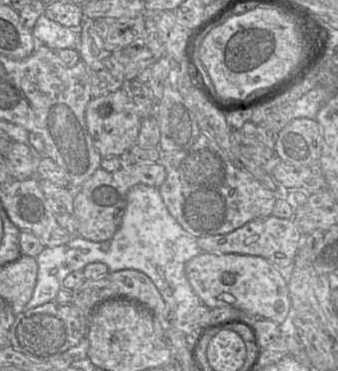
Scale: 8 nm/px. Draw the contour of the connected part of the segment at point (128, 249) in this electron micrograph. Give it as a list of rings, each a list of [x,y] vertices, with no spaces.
[[[138,184],[130,188],[127,193],[120,226],[111,239],[93,242],[79,235],[72,235],[66,244],[45,247],[35,257],[38,264],[37,280],[26,309],[54,301],[68,274],[82,271],[90,263],[101,262],[106,264],[111,272],[134,269],[147,275],[171,311],[171,326],[186,335],[184,317],[188,322],[190,314],[203,304],[188,281],[185,267],[188,261],[202,252],[197,238],[185,231],[170,214],[159,188]]]

